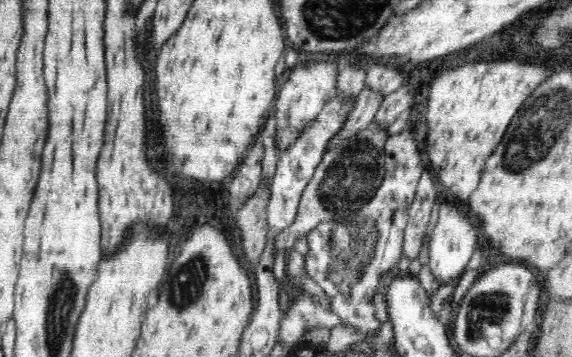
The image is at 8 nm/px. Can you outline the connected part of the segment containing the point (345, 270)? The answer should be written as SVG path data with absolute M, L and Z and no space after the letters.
M406 126L399 134L389 136L384 145L384 154L387 157L384 169L385 175L383 181L380 183L379 187L377 187L375 195L371 197L371 201L365 203L361 209L357 209L357 211L352 214L352 217L348 216L343 224L339 225L335 221L323 221L322 223L319 223L315 229L309 231L309 235L307 235L309 244L309 251L307 251L307 255L305 255L305 270L307 270L307 276L313 279L313 281L316 281L323 288L323 291L325 291L325 293L332 299L331 312L336 313L336 315L342 320L342 325L357 328L359 333L365 335L365 338L375 337L375 335L379 333L379 327L383 325L383 323L379 323L379 321L376 319L375 308L372 302L373 293L375 293L375 289L378 289L379 279L381 279L381 277L385 277L385 275L386 277L389 277L394 270L397 270L397 263L399 262L404 244L404 231L406 225L408 224L408 209L411 207L411 203L413 203L416 189L420 181L422 171L424 170L423 165L421 164L421 152L422 151L419 150L419 147L417 147L417 139L415 139L415 131L413 128Z

